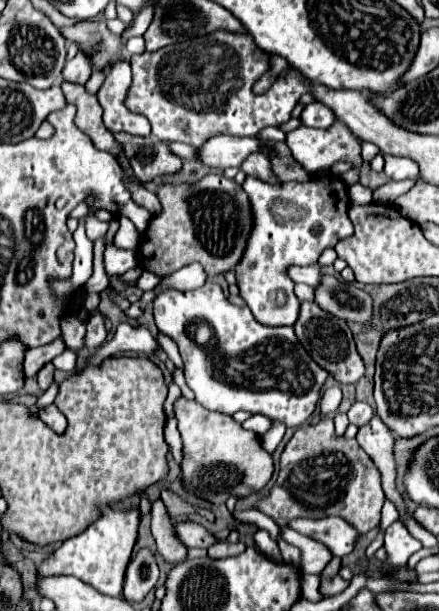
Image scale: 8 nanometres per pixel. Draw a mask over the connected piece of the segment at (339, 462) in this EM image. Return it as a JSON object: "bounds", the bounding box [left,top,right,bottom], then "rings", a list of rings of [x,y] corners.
{"bounds":[255,418,385,534],"rings":[[[325,418],[317,426],[299,428],[287,442],[281,454],[279,476],[271,492],[255,504],[255,510],[273,518],[279,530],[287,528],[295,518],[341,516],[365,534],[379,526],[383,502],[385,492],[381,488],[381,474],[369,454],[361,450],[357,440],[337,436],[333,422]]]}

